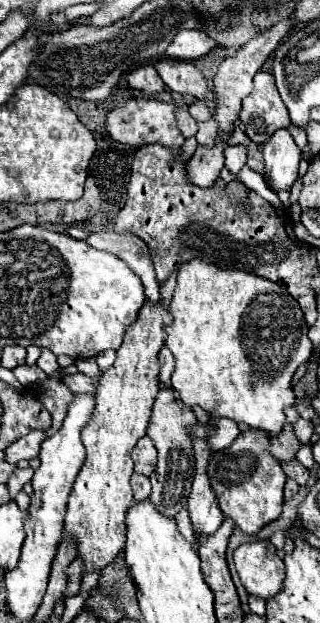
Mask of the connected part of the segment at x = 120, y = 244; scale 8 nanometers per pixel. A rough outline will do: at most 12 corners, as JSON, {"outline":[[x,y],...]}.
{"outline":[[90,233],[86,241],[122,257],[140,275],[148,303],[160,301],[146,241],[134,233]]}

